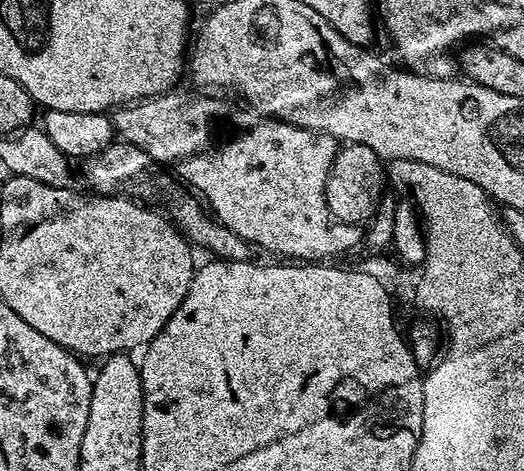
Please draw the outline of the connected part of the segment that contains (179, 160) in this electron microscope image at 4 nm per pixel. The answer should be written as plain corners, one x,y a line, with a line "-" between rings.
172,90
161,96
152,96
150,100
141,100
134,104
124,104
122,108
114,109
113,123
115,135
122,143
136,144
149,158
153,158
160,166
169,166
170,171
188,189
194,190
205,201
206,207
210,209
216,220
233,230
243,240
249,241
256,249
264,248
272,252
272,257
282,258
287,262
331,262
339,254
351,252
355,247
362,245
365,240
365,232
360,225
339,221
333,216
326,204
326,184
330,178
330,170
334,164
337,153
337,141
329,134
298,128
287,124
284,120
274,120
272,116
261,116
258,112
242,103
234,104
231,100
222,100
222,95
207,94
211,96
178,96
178,91

